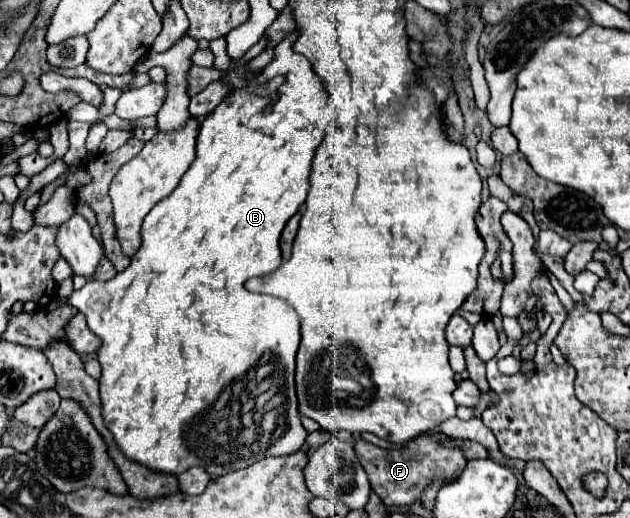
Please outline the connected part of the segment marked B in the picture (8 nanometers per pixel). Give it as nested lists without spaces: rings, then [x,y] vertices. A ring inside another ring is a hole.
[[[290,32],[276,48],[274,48],[274,60],[264,66],[264,70],[258,74],[258,78],[254,78],[254,82],[258,86],[264,86],[266,82],[270,82],[276,76],[284,76],[284,84],[276,90],[278,92],[278,100],[272,104],[270,112],[264,114],[266,106],[268,106],[268,96],[260,96],[260,94],[248,94],[248,90],[234,90],[232,94],[228,94],[216,108],[212,114],[206,116],[206,120],[202,122],[202,132],[198,134],[198,150],[196,150],[196,160],[192,162],[190,170],[182,176],[180,184],[176,186],[176,190],[162,202],[158,202],[150,214],[146,216],[144,224],[142,224],[142,246],[138,250],[136,256],[132,256],[130,266],[126,268],[126,272],[116,274],[112,280],[108,282],[98,282],[98,280],[90,280],[86,282],[84,288],[74,290],[66,302],[70,306],[76,306],[82,314],[86,314],[88,320],[88,328],[98,334],[102,338],[102,346],[98,350],[98,362],[102,366],[102,378],[100,378],[100,398],[102,398],[102,418],[108,426],[108,430],[114,436],[114,442],[118,444],[118,448],[126,454],[126,458],[140,462],[152,470],[158,472],[168,472],[168,474],[180,474],[192,466],[202,466],[202,458],[206,458],[206,472],[210,476],[224,476],[228,472],[246,468],[258,460],[262,460],[264,456],[286,456],[286,454],[294,454],[306,440],[308,432],[304,430],[304,426],[300,424],[300,414],[298,414],[298,404],[296,404],[296,390],[294,390],[294,366],[296,366],[296,352],[298,352],[298,344],[300,344],[300,318],[294,312],[294,308],[284,302],[282,298],[276,296],[268,296],[268,294],[260,294],[258,292],[250,292],[244,288],[244,282],[248,278],[254,276],[266,276],[272,274],[280,264],[282,264],[282,256],[280,256],[280,234],[286,226],[286,222],[298,212],[298,208],[304,204],[308,190],[310,187],[308,176],[310,176],[310,166],[312,166],[312,158],[316,154],[316,148],[324,142],[326,132],[332,128],[336,112],[330,104],[330,92],[326,90],[326,86],[322,84],[322,80],[314,74],[312,66],[308,60],[304,60],[300,54],[296,54],[292,50],[292,44],[298,40],[298,32]],[[270,372],[276,372],[276,390],[274,390],[274,400],[266,404],[266,408],[260,408],[262,418],[254,418],[256,424],[252,424],[254,428],[248,430],[250,420],[246,424],[246,414],[250,414],[250,408],[256,416],[256,386],[266,380],[270,376]],[[254,432],[258,432],[260,436],[256,438]]]

